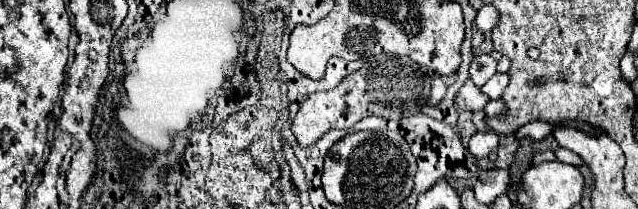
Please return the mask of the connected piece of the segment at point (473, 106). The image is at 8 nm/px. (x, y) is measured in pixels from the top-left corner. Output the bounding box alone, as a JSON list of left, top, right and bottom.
[455,80,489,112]

